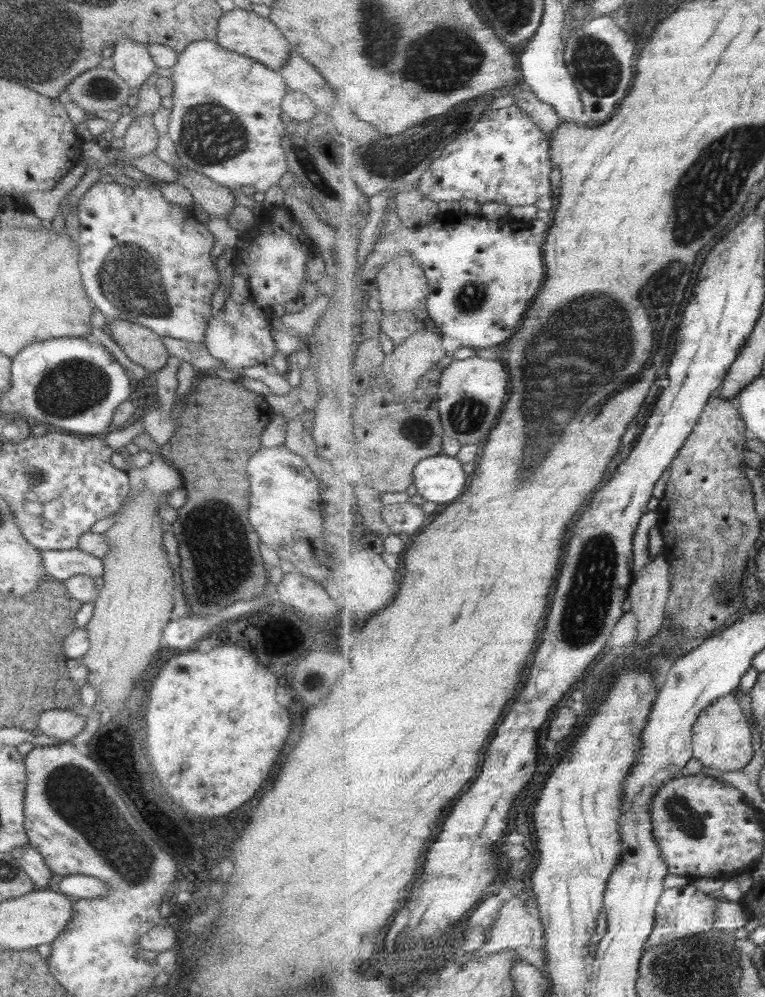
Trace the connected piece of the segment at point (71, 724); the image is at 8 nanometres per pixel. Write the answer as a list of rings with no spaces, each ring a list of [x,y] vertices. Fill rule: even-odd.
[[[46,708],[40,713],[37,724],[43,734],[58,738],[60,742],[70,742],[84,729],[85,713],[78,716],[68,708]]]

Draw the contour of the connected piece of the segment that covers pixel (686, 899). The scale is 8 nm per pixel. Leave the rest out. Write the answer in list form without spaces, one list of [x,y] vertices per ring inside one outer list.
[[[686,884],[675,888],[666,888],[661,895],[657,905],[656,925],[648,939],[647,948],[665,945],[667,942],[677,942],[681,938],[691,938],[697,934],[709,932],[715,929],[717,922],[717,904],[720,898],[718,895],[709,895],[699,889],[696,885]]]

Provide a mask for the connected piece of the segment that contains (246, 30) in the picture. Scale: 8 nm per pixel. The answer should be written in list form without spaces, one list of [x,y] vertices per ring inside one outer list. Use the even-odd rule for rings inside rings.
[[[237,7],[223,13],[218,19],[215,38],[216,43],[225,50],[252,58],[255,62],[260,62],[273,70],[278,70],[286,64],[291,51],[291,44],[283,38],[280,30],[268,18],[261,18],[248,9],[241,10]]]

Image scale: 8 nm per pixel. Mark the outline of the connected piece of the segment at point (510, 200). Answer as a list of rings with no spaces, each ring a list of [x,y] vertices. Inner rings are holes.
[[[513,106],[509,108],[503,108],[503,110],[485,110],[481,120],[469,130],[469,132],[461,134],[458,136],[451,144],[448,144],[442,151],[442,155],[422,174],[421,182],[415,186],[429,198],[429,200],[434,200],[435,202],[443,201],[460,201],[463,199],[474,200],[480,203],[484,202],[498,202],[499,204],[506,204],[510,206],[525,206],[533,205],[537,200],[541,200],[545,195],[551,194],[551,172],[553,172],[554,162],[551,157],[552,145],[550,139],[545,136],[544,131],[535,130],[535,124],[531,120],[517,120],[517,112],[513,112]]]

